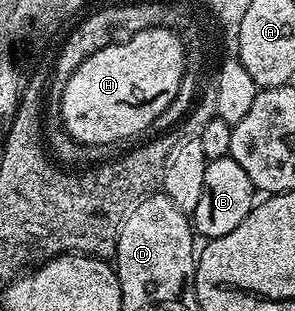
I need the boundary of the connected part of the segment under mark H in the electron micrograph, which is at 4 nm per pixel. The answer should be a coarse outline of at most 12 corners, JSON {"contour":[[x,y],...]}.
{"contour":[[171,28],[90,55],[61,125],[83,145],[150,130],[188,68]]}

